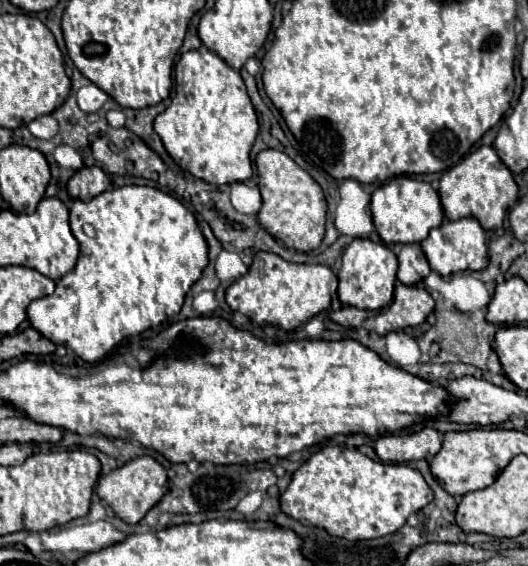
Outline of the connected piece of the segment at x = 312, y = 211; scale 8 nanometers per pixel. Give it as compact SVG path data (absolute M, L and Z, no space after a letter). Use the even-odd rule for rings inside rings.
M261 151L255 159L255 165L259 173L259 189L263 195L263 207L257 215L259 223L269 231L269 235L283 241L283 245L289 249L305 253L317 249L325 235L327 213L327 201L319 183L283 151Z

